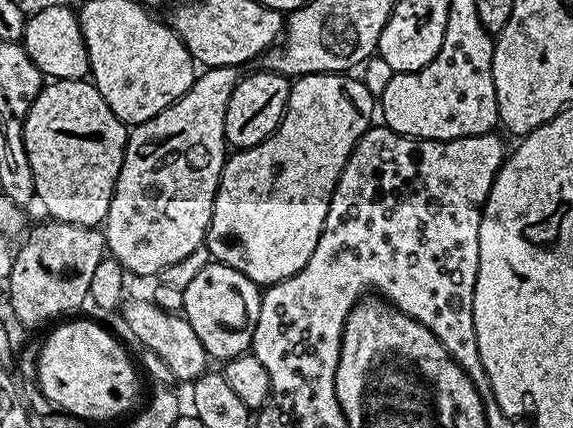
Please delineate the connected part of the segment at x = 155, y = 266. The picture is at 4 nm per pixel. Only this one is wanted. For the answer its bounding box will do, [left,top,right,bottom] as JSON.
[102,67,242,276]

